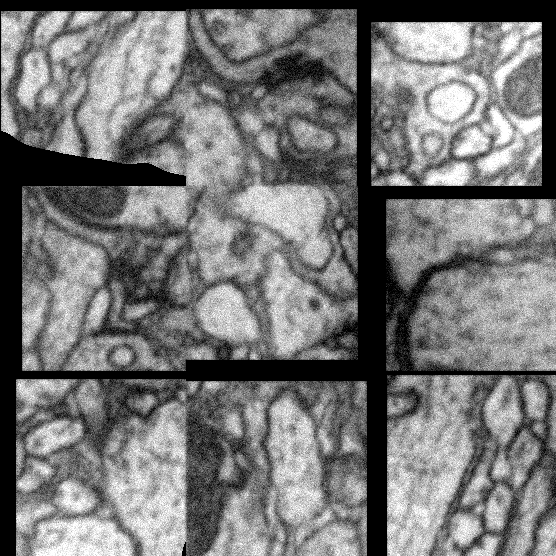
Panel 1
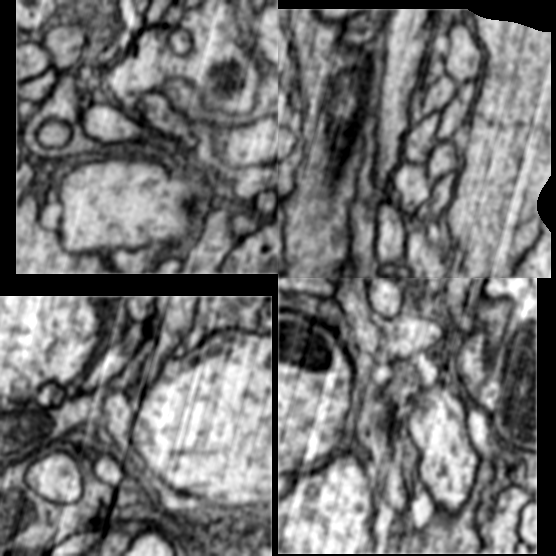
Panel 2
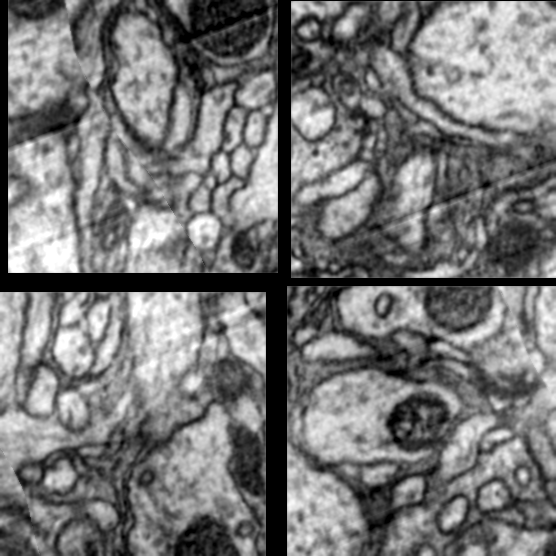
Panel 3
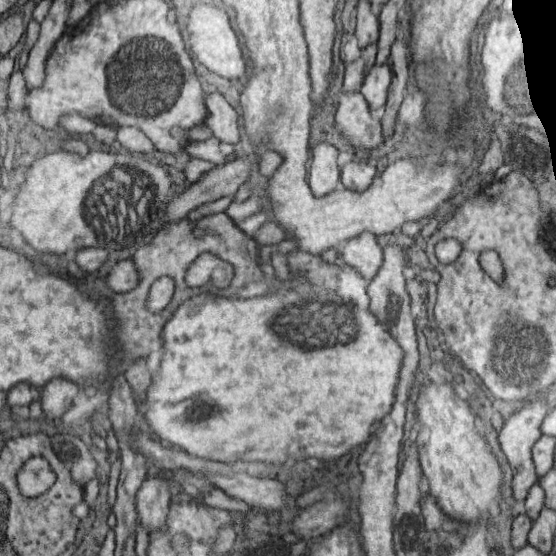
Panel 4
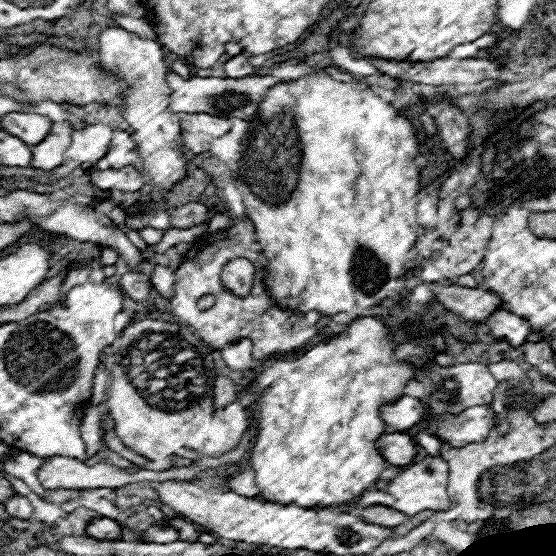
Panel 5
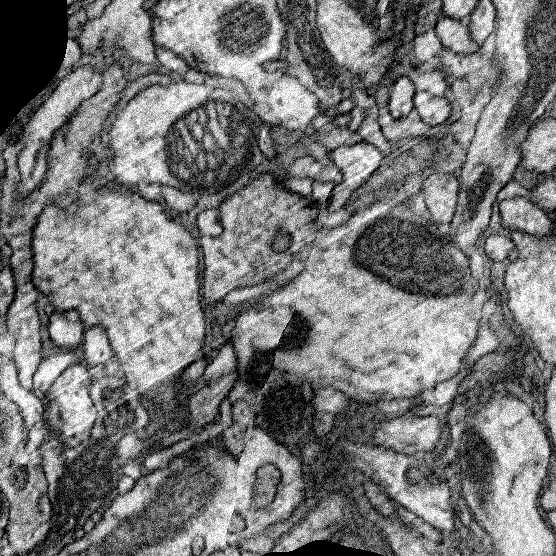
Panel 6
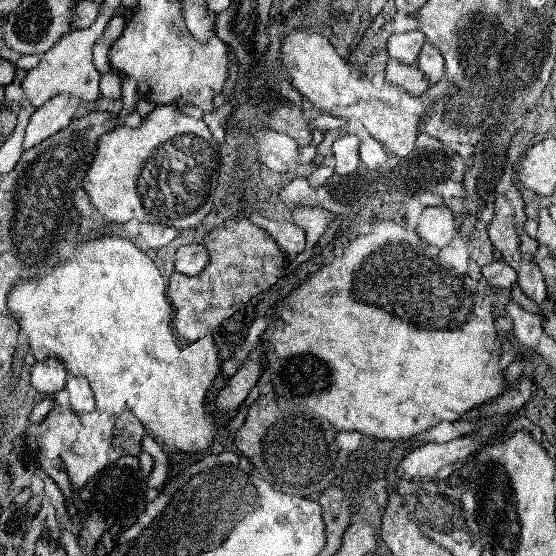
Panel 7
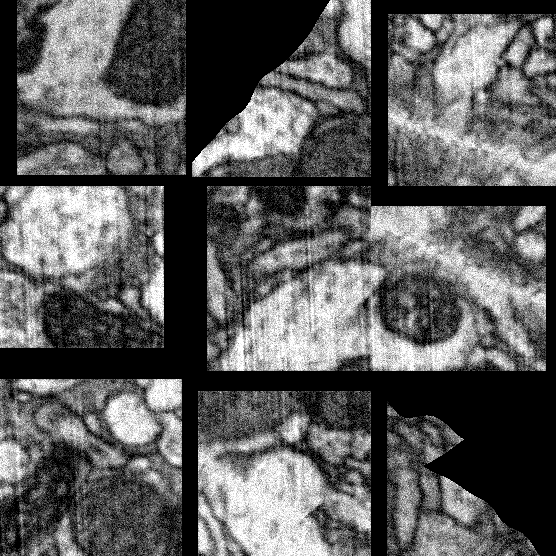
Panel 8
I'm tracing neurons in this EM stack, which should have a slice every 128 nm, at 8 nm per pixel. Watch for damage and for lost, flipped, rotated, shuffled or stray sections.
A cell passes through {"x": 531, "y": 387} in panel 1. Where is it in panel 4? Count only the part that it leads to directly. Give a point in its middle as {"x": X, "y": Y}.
{"x": 363, "y": 253}

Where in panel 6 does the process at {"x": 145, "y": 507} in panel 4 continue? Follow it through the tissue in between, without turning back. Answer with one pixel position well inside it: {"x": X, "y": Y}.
{"x": 204, "y": 405}

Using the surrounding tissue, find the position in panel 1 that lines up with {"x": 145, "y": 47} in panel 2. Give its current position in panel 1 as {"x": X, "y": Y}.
{"x": 350, "y": 316}

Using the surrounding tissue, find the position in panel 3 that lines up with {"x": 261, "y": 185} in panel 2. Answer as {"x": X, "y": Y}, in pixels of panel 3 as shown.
{"x": 491, "y": 400}

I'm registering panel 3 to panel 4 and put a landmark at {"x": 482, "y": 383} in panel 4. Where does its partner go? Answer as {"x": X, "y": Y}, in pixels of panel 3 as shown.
{"x": 189, "y": 40}

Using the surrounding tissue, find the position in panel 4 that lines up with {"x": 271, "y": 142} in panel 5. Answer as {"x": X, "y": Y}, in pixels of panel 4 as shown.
{"x": 350, "y": 318}

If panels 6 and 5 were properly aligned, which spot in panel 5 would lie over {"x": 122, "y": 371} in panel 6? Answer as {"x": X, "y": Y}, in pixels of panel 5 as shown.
{"x": 427, "y": 380}

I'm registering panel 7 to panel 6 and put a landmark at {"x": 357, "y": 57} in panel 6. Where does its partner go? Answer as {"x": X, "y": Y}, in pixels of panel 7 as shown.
{"x": 310, "y": 80}

